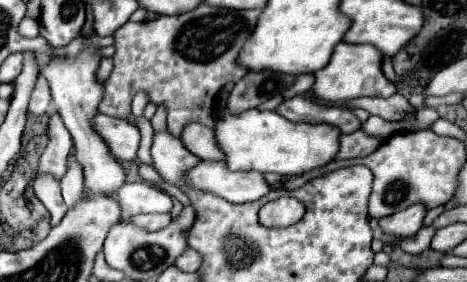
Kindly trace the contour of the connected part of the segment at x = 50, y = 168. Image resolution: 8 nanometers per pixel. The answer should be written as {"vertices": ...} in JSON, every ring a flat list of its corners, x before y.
{"vertices":[[57,113,49,117,47,133,49,133,49,143,45,153,41,155,39,173,53,173,53,177,61,179,61,173,65,173,65,157,69,155,69,149,73,147,73,139]]}

